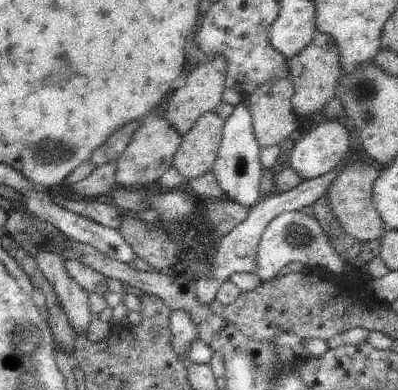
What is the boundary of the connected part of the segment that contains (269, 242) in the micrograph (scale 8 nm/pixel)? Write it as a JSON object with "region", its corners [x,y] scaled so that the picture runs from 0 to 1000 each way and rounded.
{"region":[[[759,538],[706,546],[673,572],[648,626],[643,705],[658,726],[676,723],[714,679],[736,672],[754,672],[764,685],[809,690],[817,697],[857,692],[864,679],[862,664],[799,564],[789,554],[769,551]]]}

